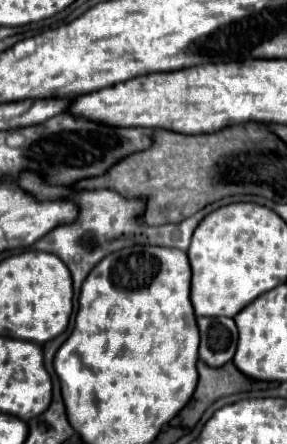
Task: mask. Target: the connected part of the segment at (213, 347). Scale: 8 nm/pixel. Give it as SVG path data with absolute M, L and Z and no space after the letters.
M199 317L201 345L199 357L209 367L221 367L233 359L237 347L237 327L229 317Z

